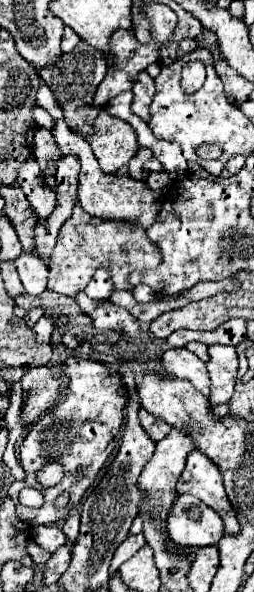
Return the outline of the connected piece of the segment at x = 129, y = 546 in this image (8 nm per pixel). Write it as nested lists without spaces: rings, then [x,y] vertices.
[[[140,533],[140,535],[128,535],[128,539],[120,543],[120,547],[116,549],[116,553],[114,553],[114,557],[112,557],[110,575],[112,575],[126,559],[130,559],[138,549],[142,549],[144,545],[146,545],[146,539],[144,539],[142,533]]]

